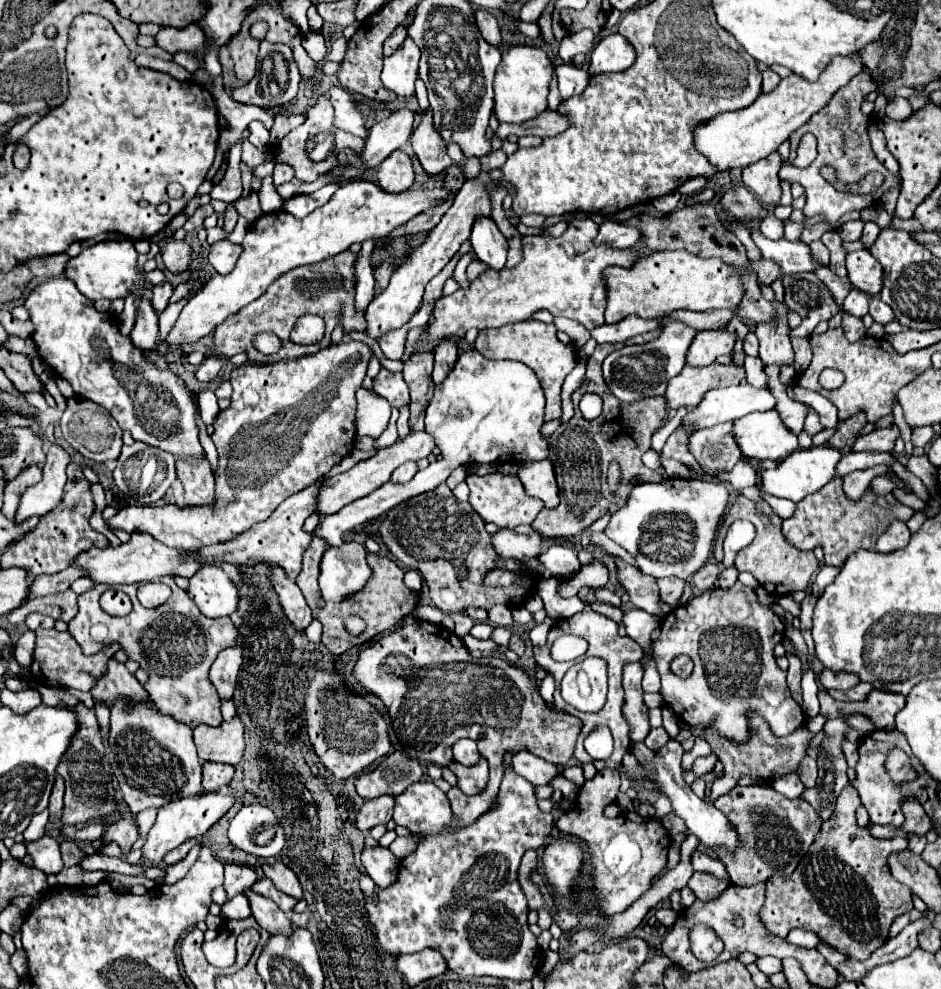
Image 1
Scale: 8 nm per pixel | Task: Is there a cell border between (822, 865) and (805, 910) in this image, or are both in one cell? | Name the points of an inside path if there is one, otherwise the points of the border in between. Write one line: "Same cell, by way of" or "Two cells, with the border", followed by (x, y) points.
Same cell, by way of (830, 889)

